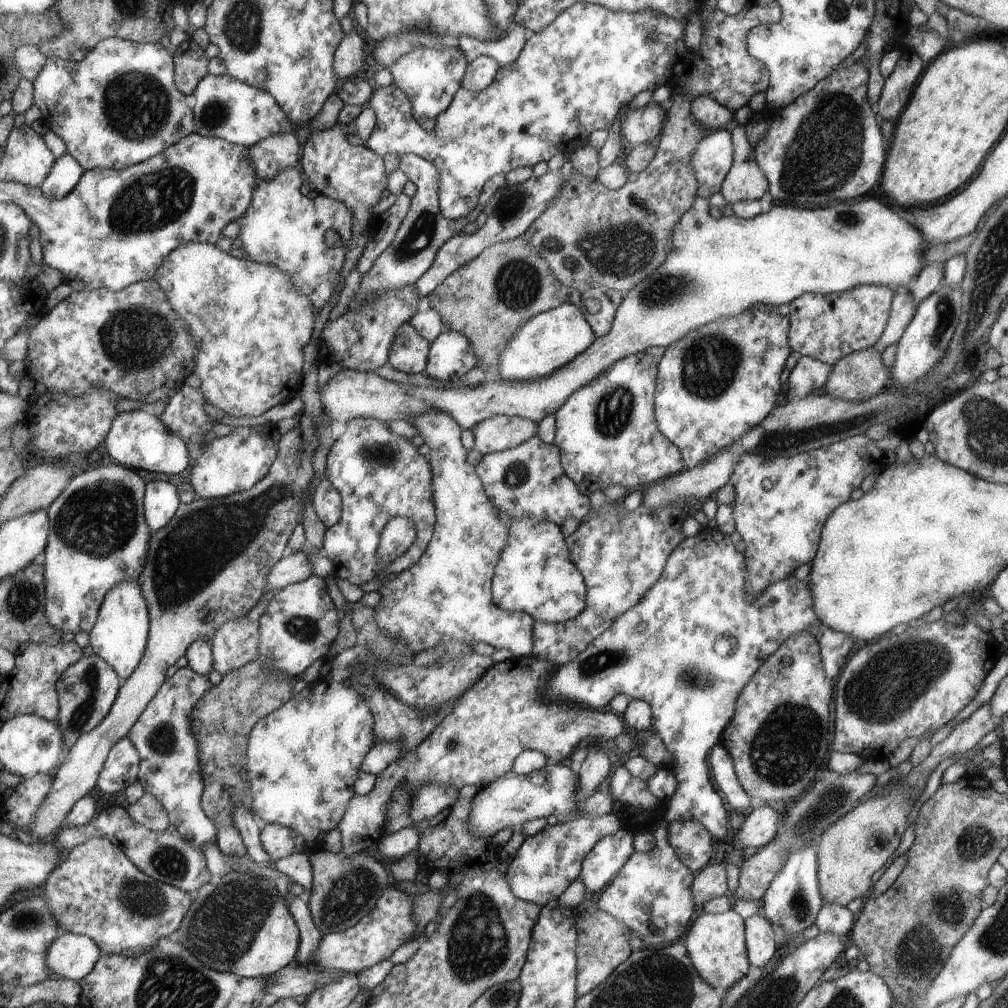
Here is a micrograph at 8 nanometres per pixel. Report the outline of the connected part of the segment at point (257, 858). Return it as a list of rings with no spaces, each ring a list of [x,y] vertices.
[[[244,807],[235,810],[234,818],[235,827],[239,830],[247,850],[247,858],[251,858],[254,862],[270,862],[270,855],[264,850],[260,840],[260,833],[267,822],[258,819]]]

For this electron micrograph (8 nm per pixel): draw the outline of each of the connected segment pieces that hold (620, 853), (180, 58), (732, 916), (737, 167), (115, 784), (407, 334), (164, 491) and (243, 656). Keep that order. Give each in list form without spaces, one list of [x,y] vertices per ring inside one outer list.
[[[622,828],[595,844],[583,860],[581,878],[586,894],[597,897],[601,890],[616,878],[620,868],[634,852],[632,840],[632,830]]]
[[[192,38],[172,40],[175,54],[175,84],[180,92],[192,96],[199,82],[208,75],[208,62],[203,50]]]
[[[734,909],[722,914],[701,912],[682,941],[699,975],[709,985],[724,993],[748,972],[748,957],[744,946],[744,919]]]
[[[734,129],[733,143],[734,162],[719,192],[730,203],[762,198],[770,190],[770,184],[756,160],[753,145],[739,129]]]
[[[127,736],[111,748],[106,766],[99,776],[96,787],[106,794],[114,794],[128,788],[138,780],[140,763],[139,749]]]
[[[410,322],[403,324],[393,338],[388,364],[407,375],[422,375],[430,358],[431,343]]]
[[[160,480],[149,482],[147,494],[143,496],[143,508],[146,510],[147,524],[154,534],[164,528],[181,505],[174,484]]]
[[[248,614],[224,623],[210,640],[214,656],[214,670],[224,676],[256,660],[260,656],[259,620],[252,620]]]

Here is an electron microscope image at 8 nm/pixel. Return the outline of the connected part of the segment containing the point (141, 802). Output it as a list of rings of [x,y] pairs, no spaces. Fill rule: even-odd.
[[[144,793],[134,804],[128,805],[127,811],[133,821],[154,832],[164,832],[173,825],[164,804],[150,793]]]

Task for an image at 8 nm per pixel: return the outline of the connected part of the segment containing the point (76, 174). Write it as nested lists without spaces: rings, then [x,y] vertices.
[[[67,152],[56,159],[49,175],[39,187],[48,199],[60,199],[74,190],[84,173],[83,165]]]

